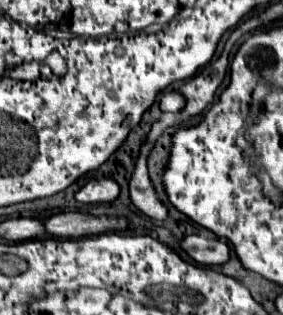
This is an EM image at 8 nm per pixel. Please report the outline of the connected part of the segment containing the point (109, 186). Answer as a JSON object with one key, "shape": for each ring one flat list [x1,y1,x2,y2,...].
{"shape":[[96,178,84,184,74,198,82,204,104,204,104,202,112,202,118,196,118,192,120,186,112,178]]}

